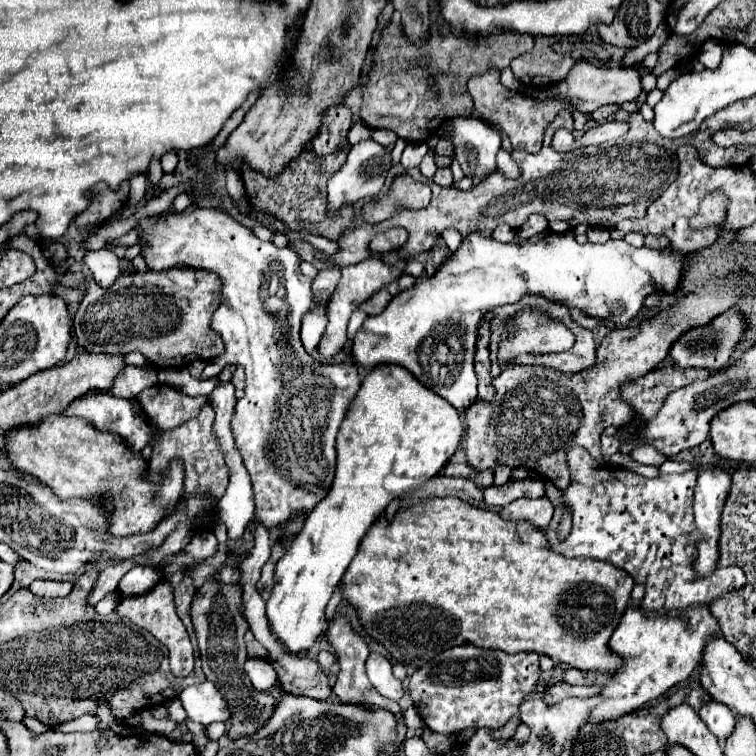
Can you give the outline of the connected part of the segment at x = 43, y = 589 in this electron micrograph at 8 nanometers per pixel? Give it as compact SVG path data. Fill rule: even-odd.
M34 580L30 584L30 592L36 596L46 596L46 598L64 598L72 592L72 584L56 582L56 580Z

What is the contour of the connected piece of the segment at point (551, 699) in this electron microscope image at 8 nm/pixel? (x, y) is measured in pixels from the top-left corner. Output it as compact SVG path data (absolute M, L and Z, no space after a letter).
M556 682L554 686L550 686L550 688L544 692L544 702L546 702L546 704L558 704L558 702L562 702L562 700L578 694L576 690L578 690L578 686L570 686L570 684L566 684L566 682Z

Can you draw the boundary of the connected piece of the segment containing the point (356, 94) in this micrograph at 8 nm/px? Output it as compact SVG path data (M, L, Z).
M356 86L356 88L346 96L346 102L344 102L344 104L352 108L352 112L354 112L354 122L356 122L356 118L360 116L360 106L362 106L362 90L360 90L360 86Z

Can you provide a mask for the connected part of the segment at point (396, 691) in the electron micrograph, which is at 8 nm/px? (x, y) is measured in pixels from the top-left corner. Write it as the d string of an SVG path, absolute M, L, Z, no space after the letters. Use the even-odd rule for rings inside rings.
M370 652L366 660L366 672L372 686L390 700L402 698L402 682L392 674L392 664L378 652Z

